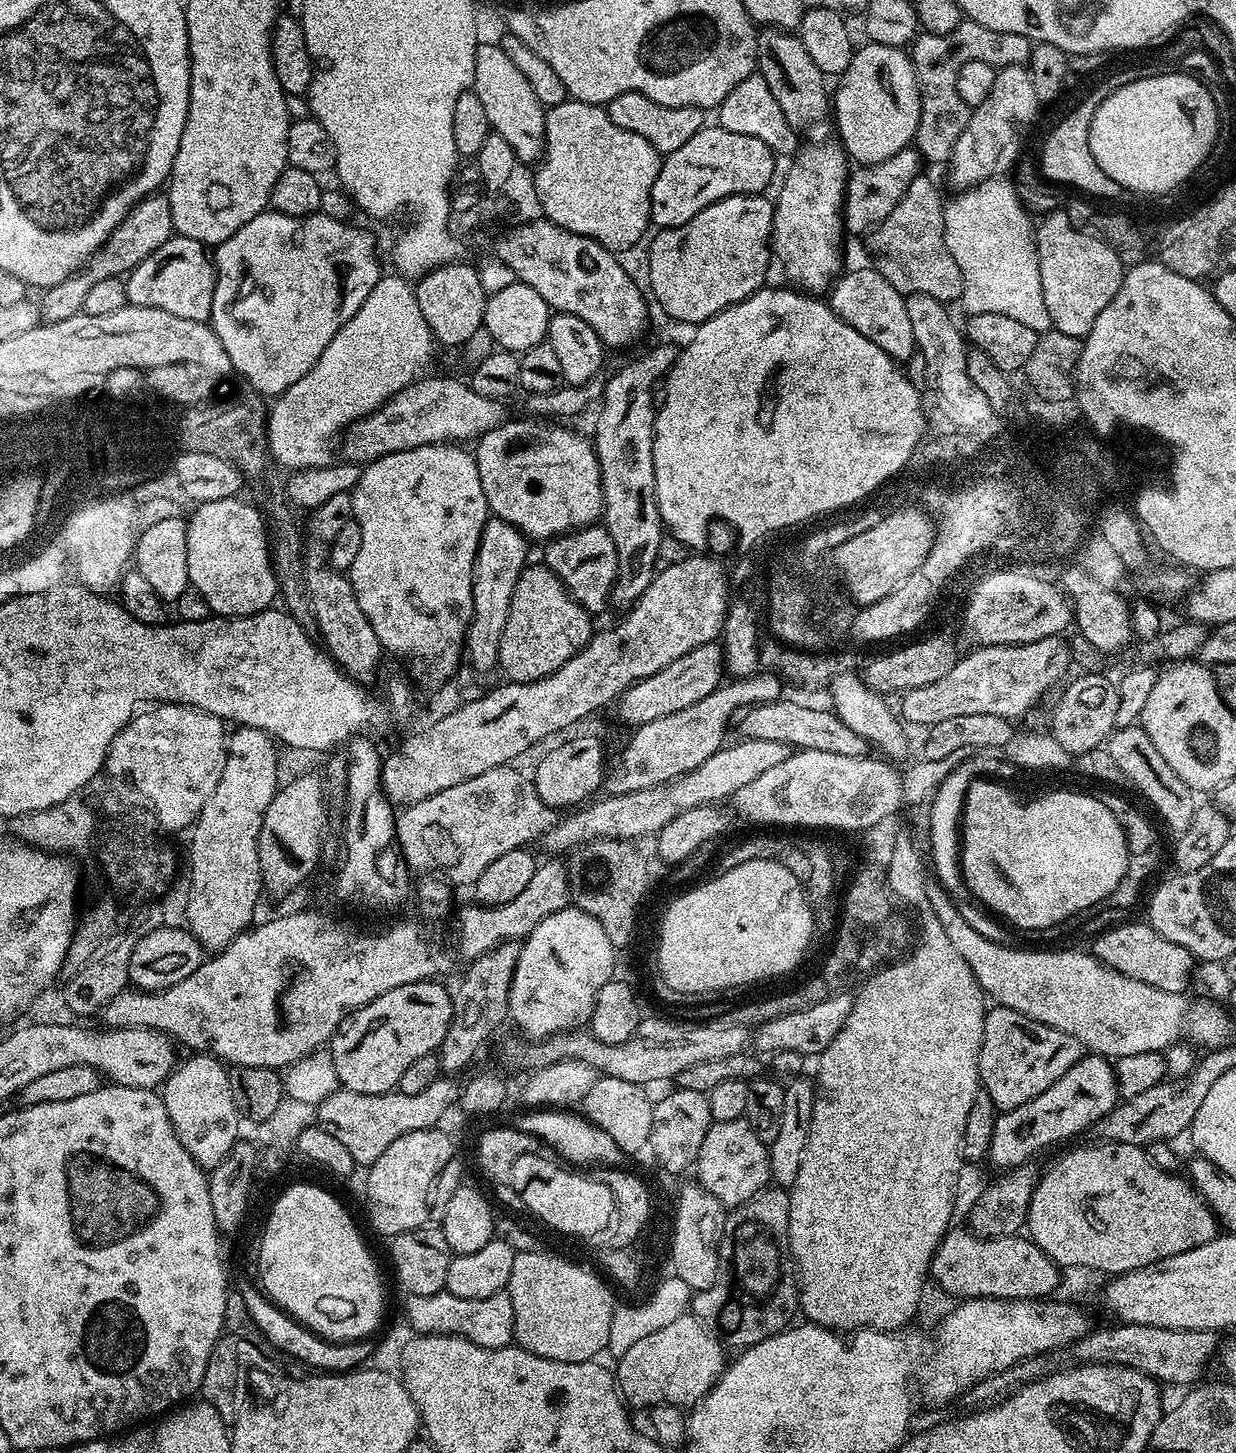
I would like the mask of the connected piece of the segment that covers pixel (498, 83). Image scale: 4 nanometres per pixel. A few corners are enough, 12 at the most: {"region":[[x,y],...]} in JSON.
{"region":[[499,43],[476,49],[474,91],[517,161],[544,155],[543,104]]}

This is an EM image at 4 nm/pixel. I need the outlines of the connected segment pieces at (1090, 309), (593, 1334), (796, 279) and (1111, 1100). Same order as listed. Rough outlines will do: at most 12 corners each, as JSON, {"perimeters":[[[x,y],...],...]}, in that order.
{"perimeters":[[[1049,212],[1034,235],[1053,329],[1083,338],[1126,266]],[[548,1250],[517,1252],[515,1343],[554,1362],[607,1349],[612,1292]],[[808,143],[774,196],[770,248],[797,289],[842,271],[850,160]],[[1086,1054],[997,1115],[996,1170],[1089,1131],[1117,1103],[1115,1067]]]}

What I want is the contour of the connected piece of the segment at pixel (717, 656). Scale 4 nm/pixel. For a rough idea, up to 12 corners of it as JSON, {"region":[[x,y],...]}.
{"region":[[694,646],[631,684],[616,716],[635,730],[702,702],[726,680],[724,650]]}

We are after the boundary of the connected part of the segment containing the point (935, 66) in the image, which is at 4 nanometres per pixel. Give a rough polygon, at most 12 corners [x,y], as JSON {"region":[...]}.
{"region":[[967,18],[910,45],[920,91],[914,147],[947,165],[970,110],[966,62],[1027,65],[1033,41]]}

